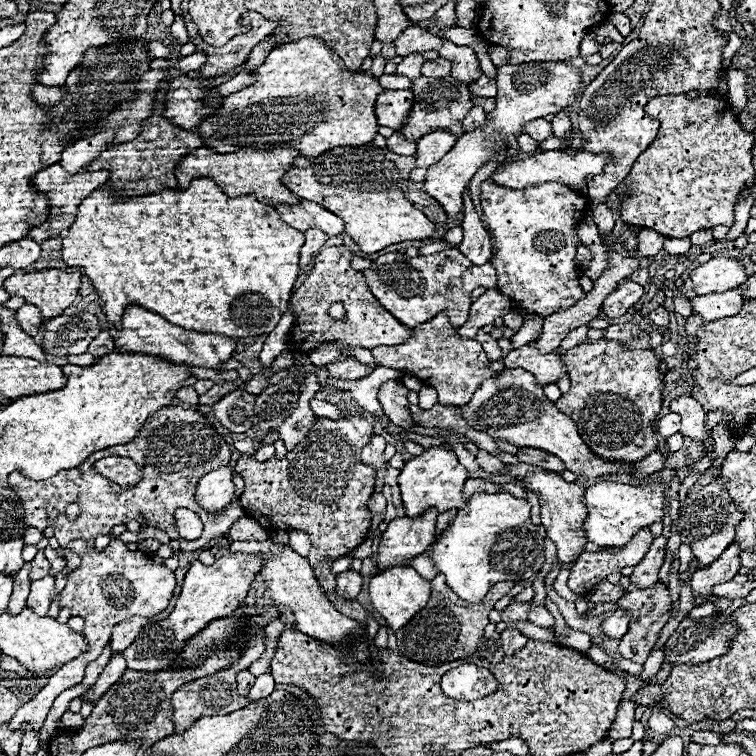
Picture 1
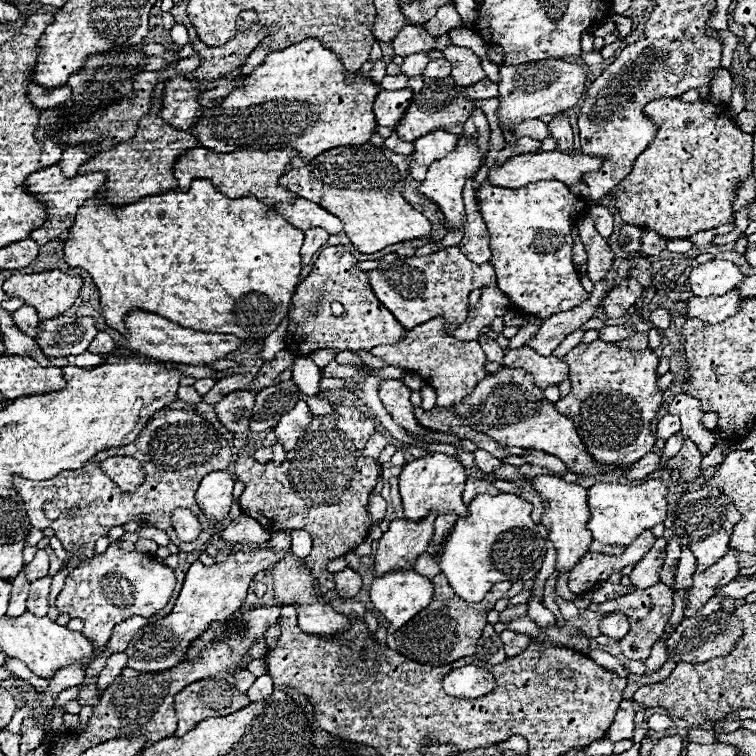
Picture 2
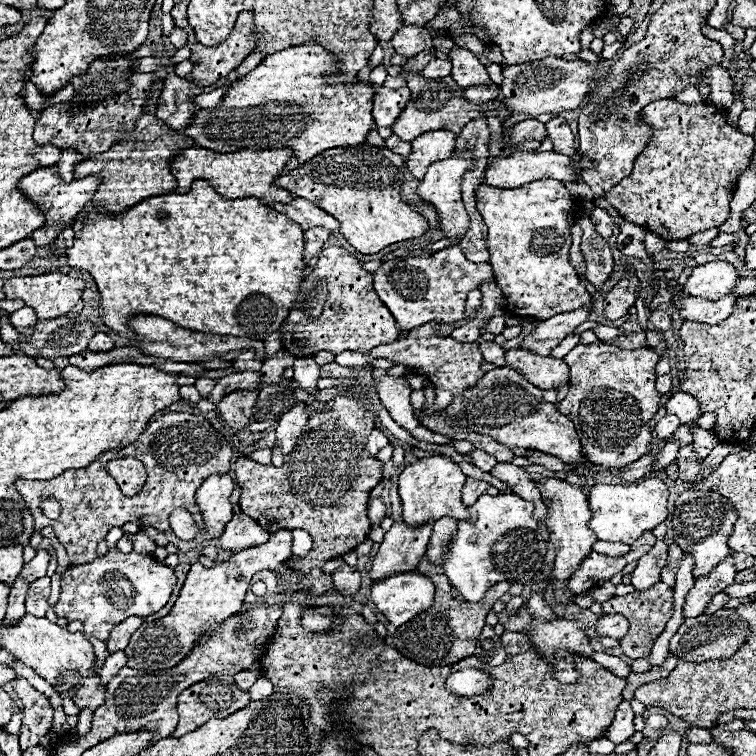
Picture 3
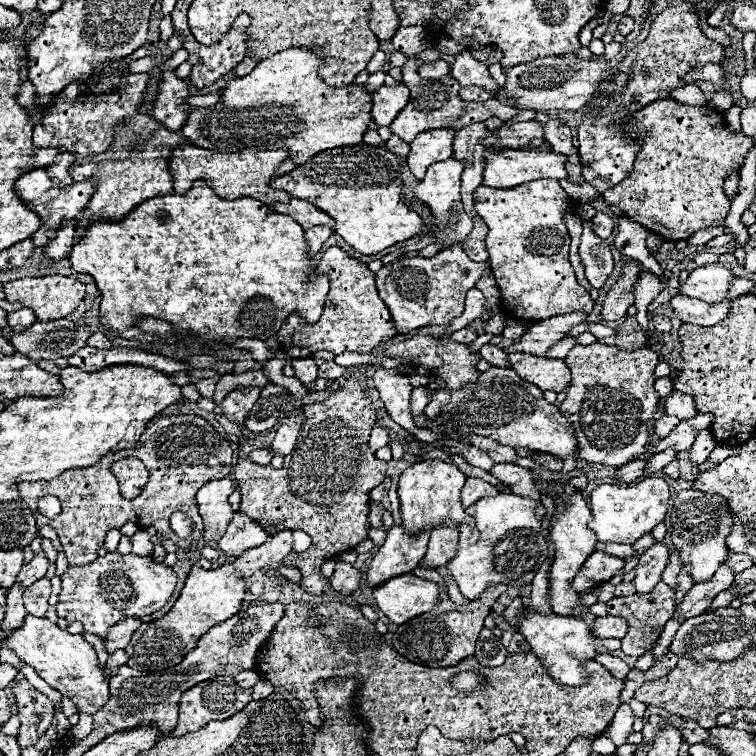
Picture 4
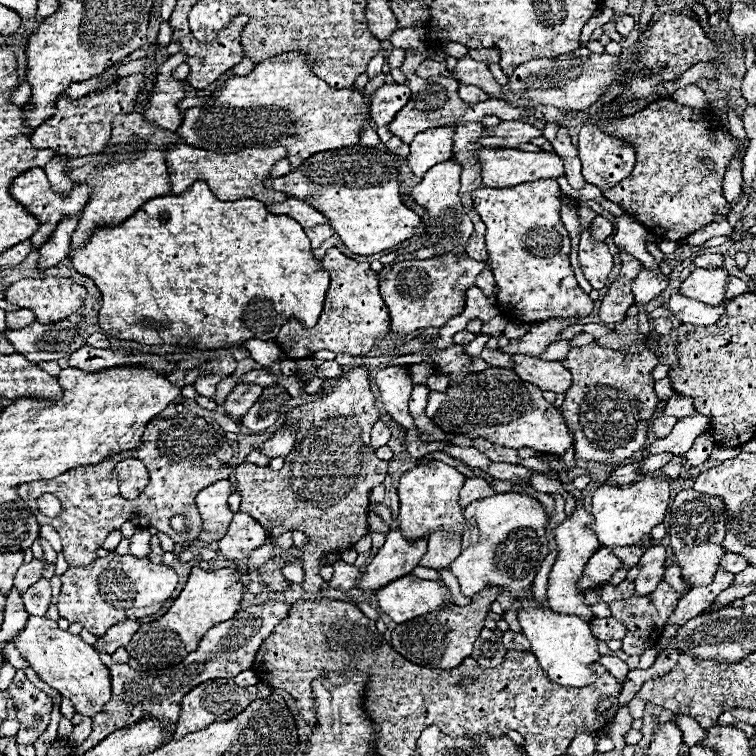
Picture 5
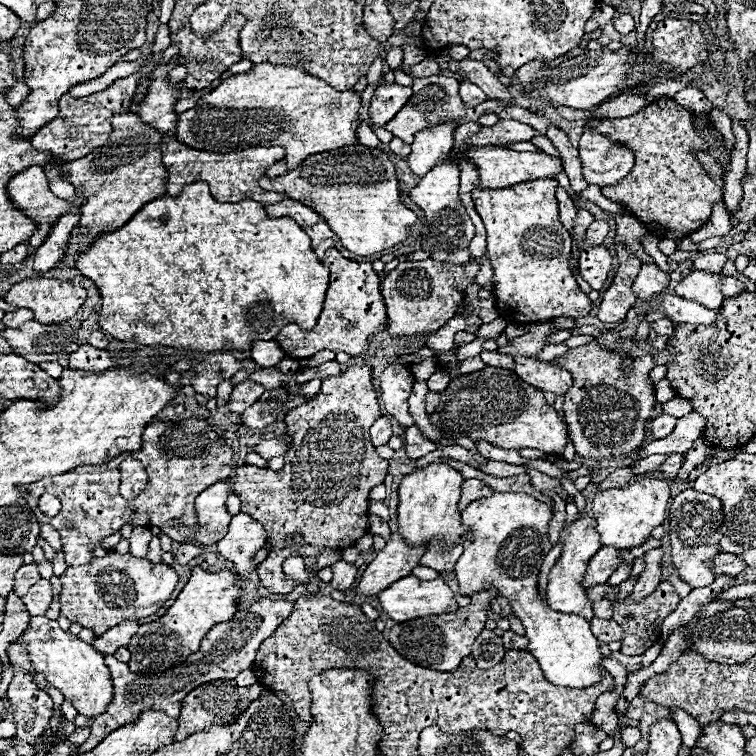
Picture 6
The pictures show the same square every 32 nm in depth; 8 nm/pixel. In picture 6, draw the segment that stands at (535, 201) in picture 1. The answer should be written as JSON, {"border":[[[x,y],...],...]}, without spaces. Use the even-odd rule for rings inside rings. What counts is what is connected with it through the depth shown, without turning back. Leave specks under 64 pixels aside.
{"border":[[[550,178],[528,180],[510,188],[500,190],[482,190],[476,188],[472,192],[472,200],[476,210],[486,226],[488,242],[486,252],[494,268],[494,298],[500,318],[508,322],[544,322],[556,316],[572,316],[584,318],[592,310],[590,298],[580,290],[572,270],[568,266],[570,250],[572,250],[572,236],[558,220],[558,200],[554,196],[558,182]]]}

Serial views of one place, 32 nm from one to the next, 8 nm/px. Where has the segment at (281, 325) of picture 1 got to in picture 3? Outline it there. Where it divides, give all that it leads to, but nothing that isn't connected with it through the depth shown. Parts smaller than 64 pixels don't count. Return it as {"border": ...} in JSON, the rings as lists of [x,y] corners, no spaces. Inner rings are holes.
{"border":[[[274,332],[270,334],[266,340],[264,340],[264,346],[266,346],[266,356],[274,356],[278,350],[282,350],[282,344],[280,344],[280,332]]]}

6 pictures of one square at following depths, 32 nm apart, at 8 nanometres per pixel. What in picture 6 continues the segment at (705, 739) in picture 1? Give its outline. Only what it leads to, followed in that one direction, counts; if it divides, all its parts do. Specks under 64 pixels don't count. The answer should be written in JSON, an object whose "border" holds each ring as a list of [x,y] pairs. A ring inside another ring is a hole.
{"border":[[[672,708],[670,712],[672,712],[672,720],[676,722],[676,726],[678,726],[680,734],[682,734],[682,746],[684,748],[694,748],[696,738],[700,738],[700,732],[702,732],[700,724],[680,708]]]}

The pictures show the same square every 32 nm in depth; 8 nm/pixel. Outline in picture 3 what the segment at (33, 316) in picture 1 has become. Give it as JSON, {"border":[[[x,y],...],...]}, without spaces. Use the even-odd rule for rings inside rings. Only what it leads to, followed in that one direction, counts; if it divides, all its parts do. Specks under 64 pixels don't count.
{"border":[[[24,306],[24,308],[20,308],[20,310],[16,310],[16,312],[10,314],[10,324],[12,324],[20,334],[26,334],[26,330],[30,330],[30,326],[34,326],[36,320],[38,320],[38,318],[36,318],[34,310],[28,308],[28,306]]]}

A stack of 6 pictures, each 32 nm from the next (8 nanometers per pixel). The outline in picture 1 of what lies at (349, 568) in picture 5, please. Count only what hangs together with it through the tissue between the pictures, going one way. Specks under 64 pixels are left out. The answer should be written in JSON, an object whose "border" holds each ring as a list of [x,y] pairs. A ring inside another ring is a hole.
{"border":[[[354,570],[336,574],[336,594],[344,600],[354,600],[362,588],[362,576]]]}

